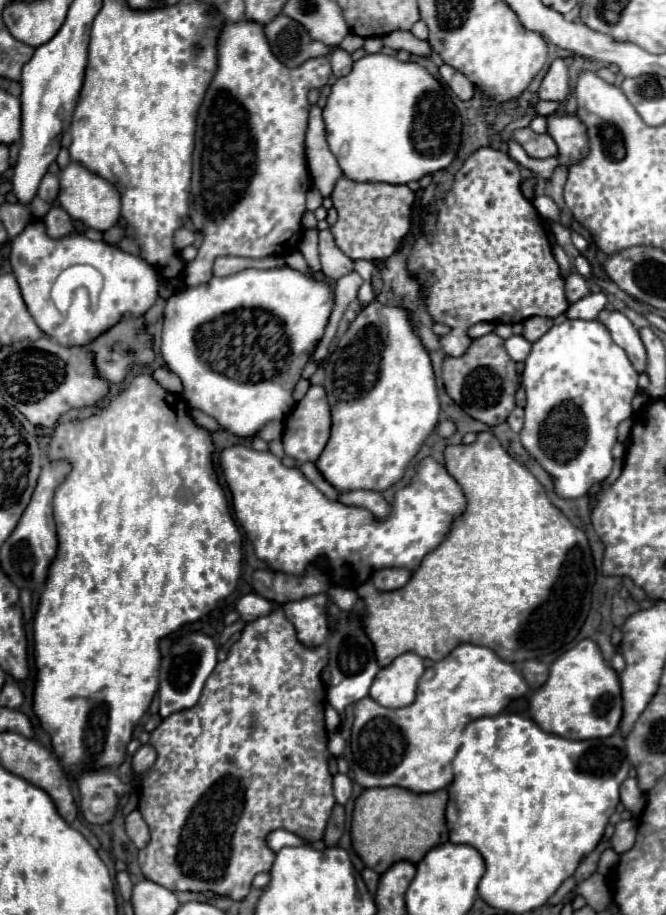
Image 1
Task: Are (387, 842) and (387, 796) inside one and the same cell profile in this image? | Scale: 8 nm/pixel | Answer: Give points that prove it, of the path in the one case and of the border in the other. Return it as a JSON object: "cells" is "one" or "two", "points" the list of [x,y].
{"cells":"one","points":[[393,820]]}

